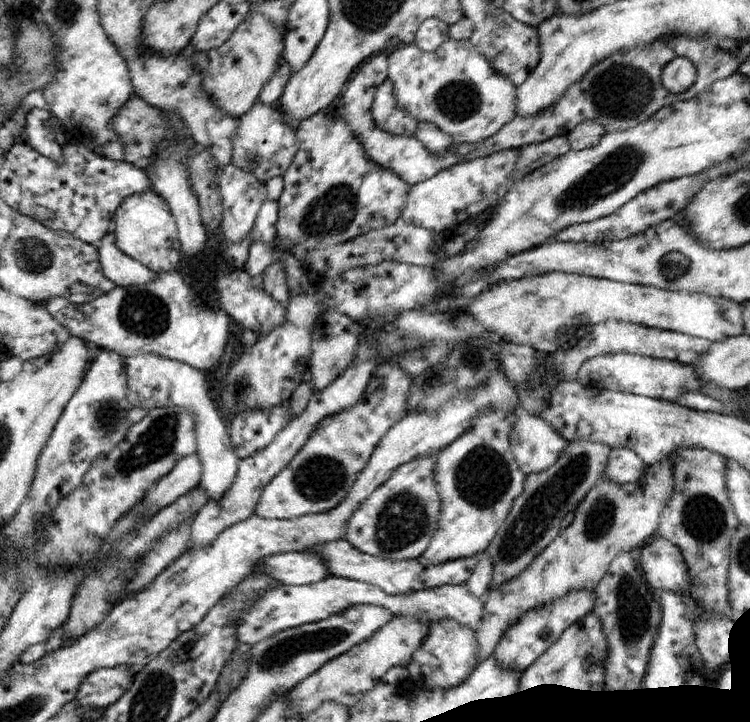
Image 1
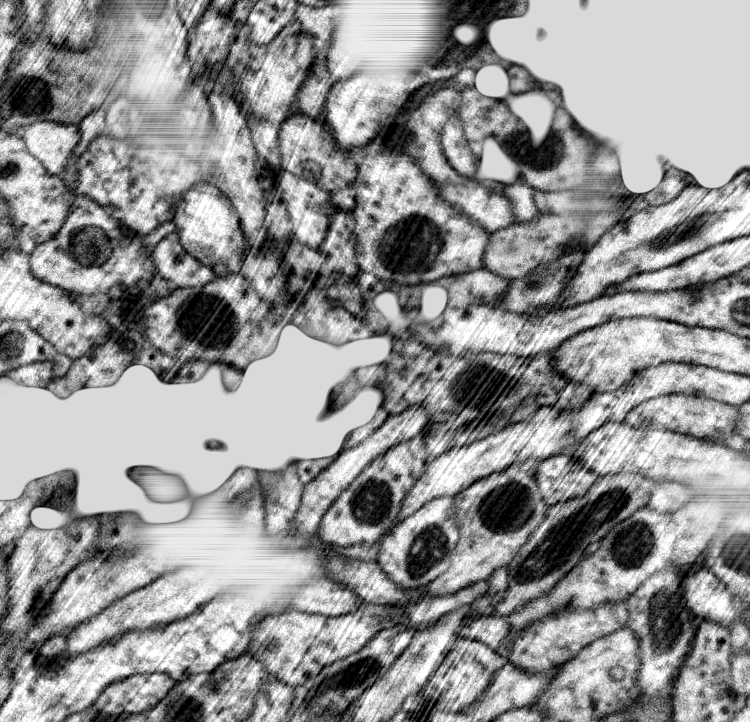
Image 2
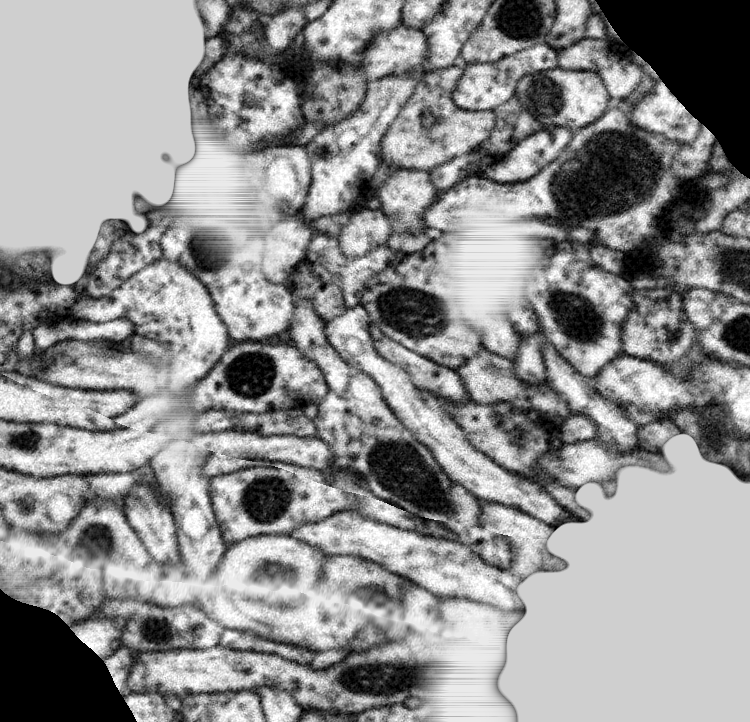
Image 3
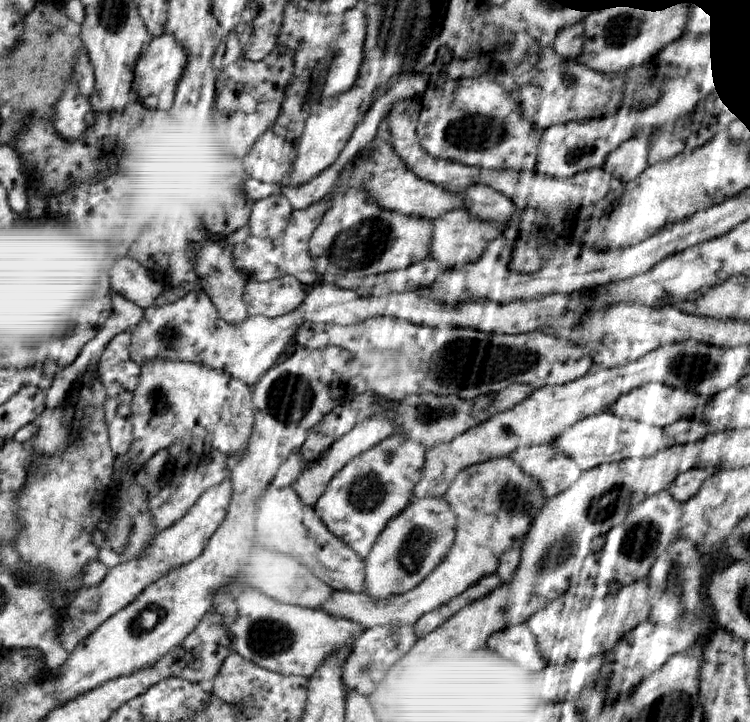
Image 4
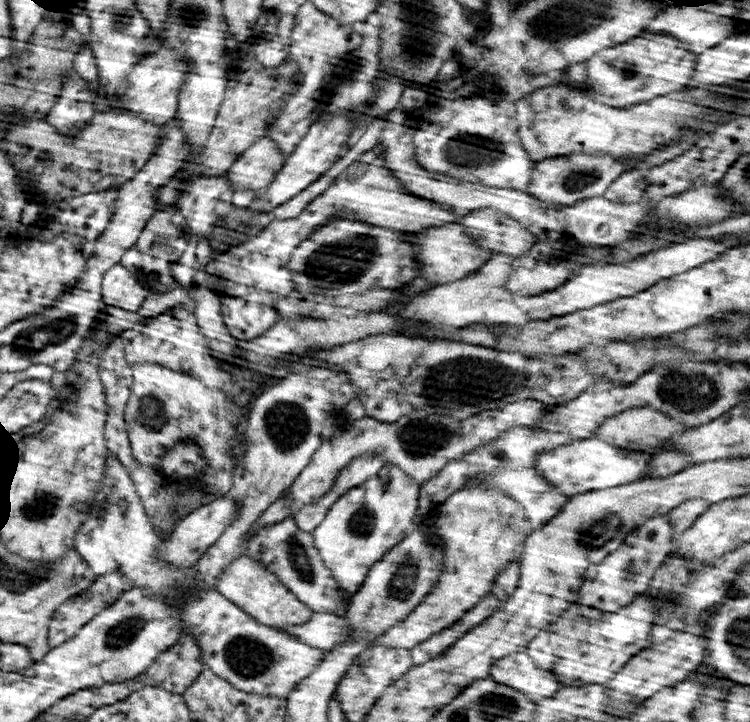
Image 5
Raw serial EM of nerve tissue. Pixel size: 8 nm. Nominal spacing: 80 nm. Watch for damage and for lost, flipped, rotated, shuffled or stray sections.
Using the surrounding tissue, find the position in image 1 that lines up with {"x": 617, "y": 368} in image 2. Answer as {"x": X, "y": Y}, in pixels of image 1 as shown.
{"x": 552, "y": 324}

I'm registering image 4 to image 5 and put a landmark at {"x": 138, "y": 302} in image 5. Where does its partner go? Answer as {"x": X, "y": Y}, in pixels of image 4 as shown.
{"x": 144, "y": 295}

